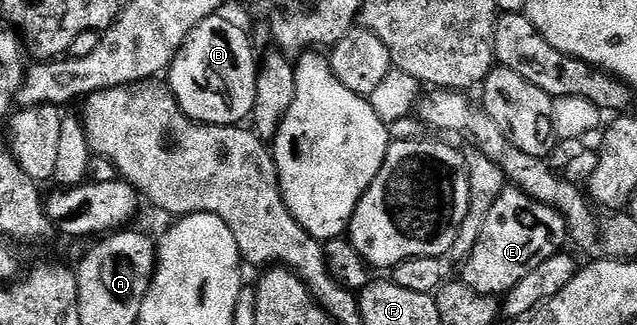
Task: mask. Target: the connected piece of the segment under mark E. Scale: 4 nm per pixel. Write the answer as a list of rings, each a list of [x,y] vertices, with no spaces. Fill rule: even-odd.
[[[507,187],[500,199],[492,203],[492,211],[488,211],[488,217],[484,219],[476,245],[461,262],[460,280],[477,293],[489,297],[504,295],[516,287],[524,275],[540,267],[544,259],[552,259],[554,253],[563,252],[565,245],[562,244],[567,244],[567,241],[566,221],[557,209],[536,200],[520,188]]]

